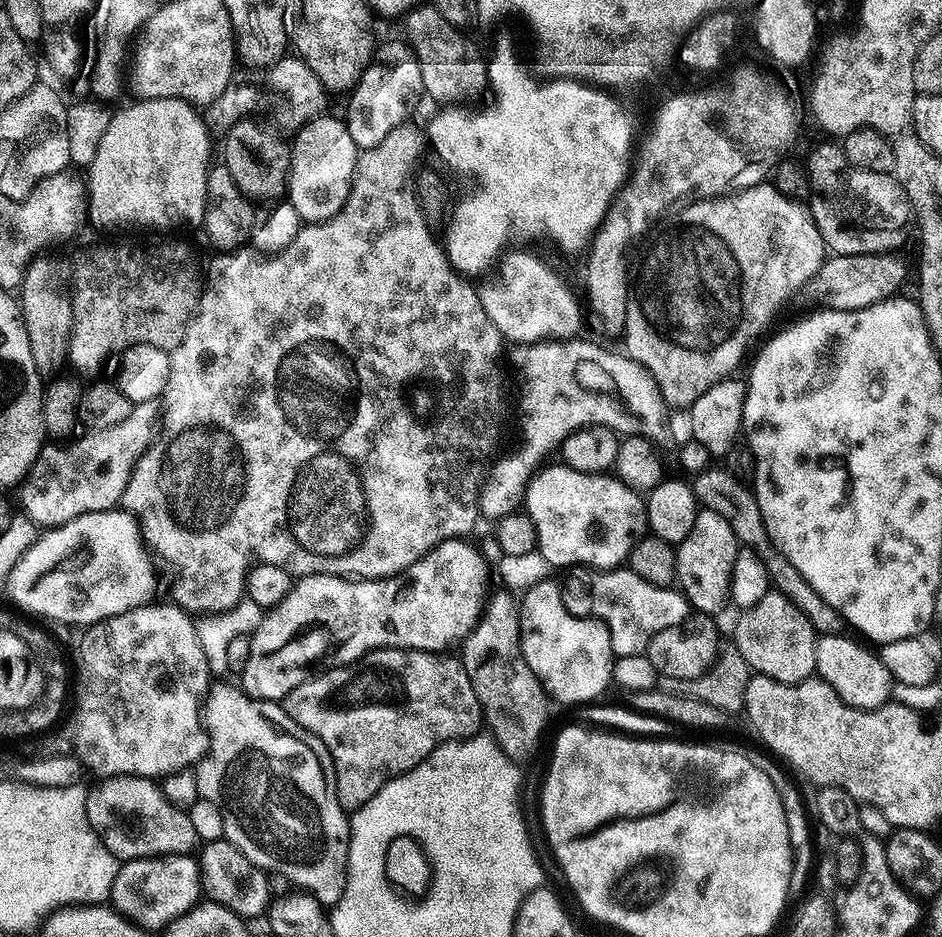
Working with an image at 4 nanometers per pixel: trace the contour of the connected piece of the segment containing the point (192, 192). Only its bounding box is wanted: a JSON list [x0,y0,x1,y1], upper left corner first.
[86,99,212,230]

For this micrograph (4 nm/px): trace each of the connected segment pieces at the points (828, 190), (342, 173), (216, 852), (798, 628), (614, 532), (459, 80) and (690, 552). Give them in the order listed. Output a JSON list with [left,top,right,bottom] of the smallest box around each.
[[806,144,913,256],[287,114,358,224],[198,838,273,918],[734,590,818,684],[522,462,648,570],[403,3,488,102],[675,507,738,614]]

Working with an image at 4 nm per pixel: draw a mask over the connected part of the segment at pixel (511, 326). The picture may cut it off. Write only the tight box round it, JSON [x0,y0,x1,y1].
[479,252,580,346]

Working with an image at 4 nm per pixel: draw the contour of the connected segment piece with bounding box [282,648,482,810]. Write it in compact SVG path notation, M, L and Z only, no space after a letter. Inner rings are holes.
M379 648L377 652L367 652L354 664L332 666L327 669L329 672L324 672L321 676L313 675L311 678L302 681L294 690L290 690L290 694L284 697L282 707L289 721L292 724L302 726L305 733L311 734L313 732L328 748L329 757L327 756L327 759L330 761L331 771L332 768L336 771L334 783L338 794L338 802L345 810L355 810L360 805L365 804L371 796L378 794L378 790L386 782L390 782L396 776L406 774L414 766L421 764L440 744L445 744L448 740L464 740L466 737L475 736L481 731L482 713L478 698L474 694L474 686L470 686L470 678L466 674L463 663L457 657L455 660L454 657L448 655L438 652L417 652L403 648Z

